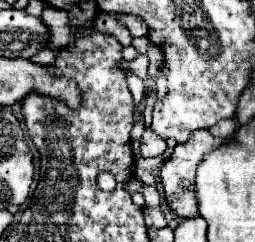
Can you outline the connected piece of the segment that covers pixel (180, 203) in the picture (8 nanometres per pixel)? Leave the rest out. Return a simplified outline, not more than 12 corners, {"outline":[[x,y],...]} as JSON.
{"outline":[[204,131],[176,145],[160,167],[168,207],[184,219],[196,211],[196,167],[224,143]]}

